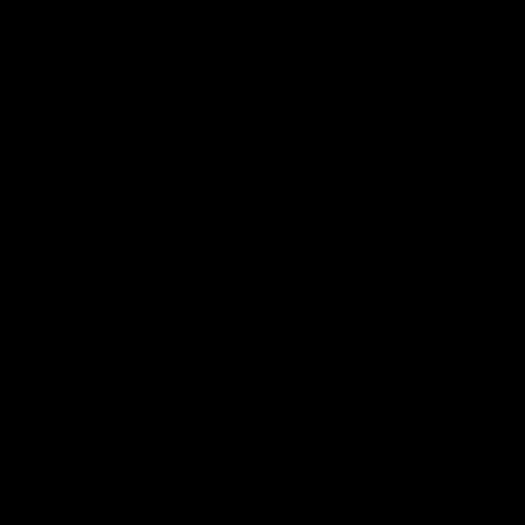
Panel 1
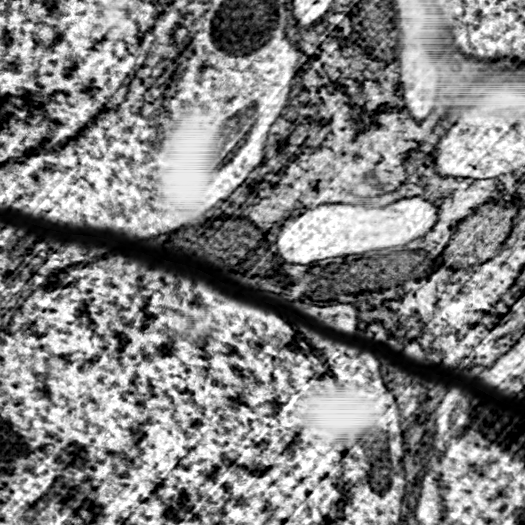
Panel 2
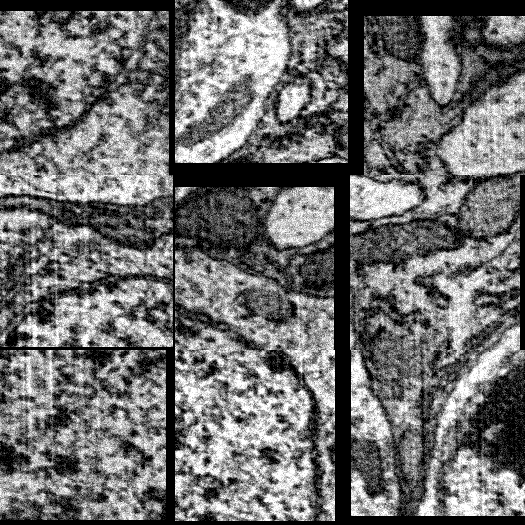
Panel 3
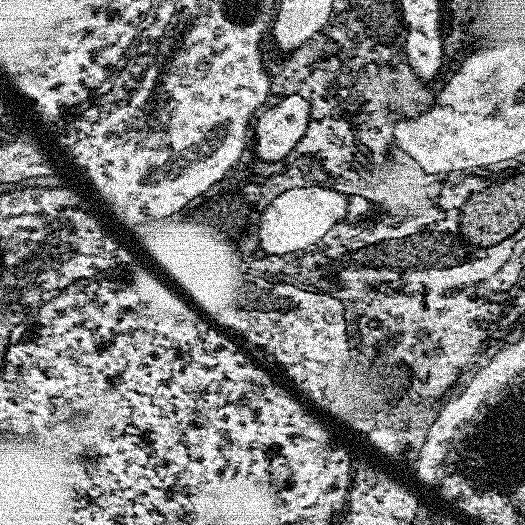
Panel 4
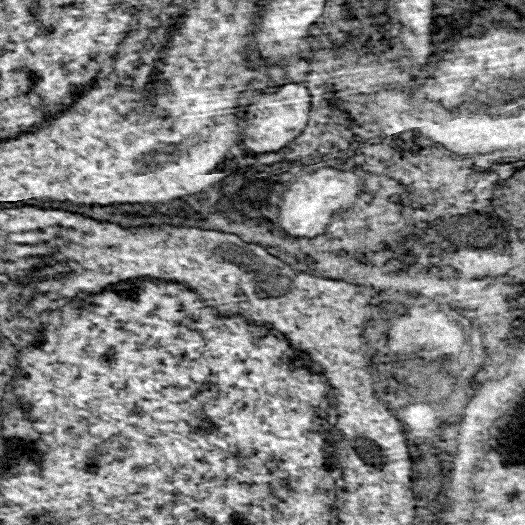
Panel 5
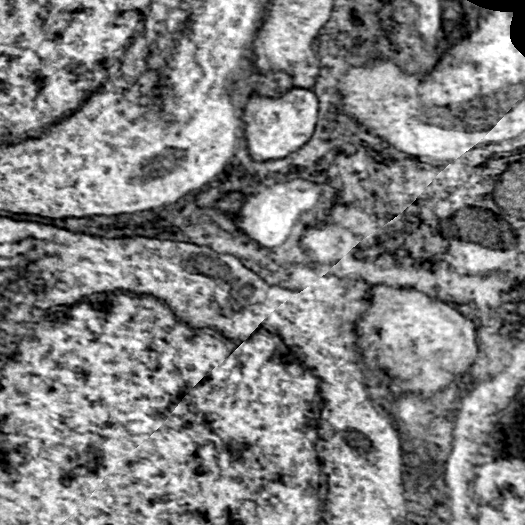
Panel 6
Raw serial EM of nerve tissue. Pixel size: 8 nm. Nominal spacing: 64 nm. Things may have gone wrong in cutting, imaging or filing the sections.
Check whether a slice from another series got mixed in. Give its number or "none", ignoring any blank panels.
none

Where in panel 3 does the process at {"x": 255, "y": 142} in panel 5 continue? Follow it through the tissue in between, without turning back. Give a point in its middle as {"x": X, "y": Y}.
{"x": 289, "y": 105}

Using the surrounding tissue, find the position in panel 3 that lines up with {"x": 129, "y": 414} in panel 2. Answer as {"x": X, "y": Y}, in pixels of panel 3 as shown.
{"x": 114, "y": 426}

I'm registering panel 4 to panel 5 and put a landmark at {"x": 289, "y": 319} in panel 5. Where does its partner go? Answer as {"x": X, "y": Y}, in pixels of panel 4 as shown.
{"x": 263, "y": 331}

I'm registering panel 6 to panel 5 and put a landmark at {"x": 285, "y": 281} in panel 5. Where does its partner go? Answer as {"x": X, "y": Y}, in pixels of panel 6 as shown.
{"x": 259, "y": 293}

